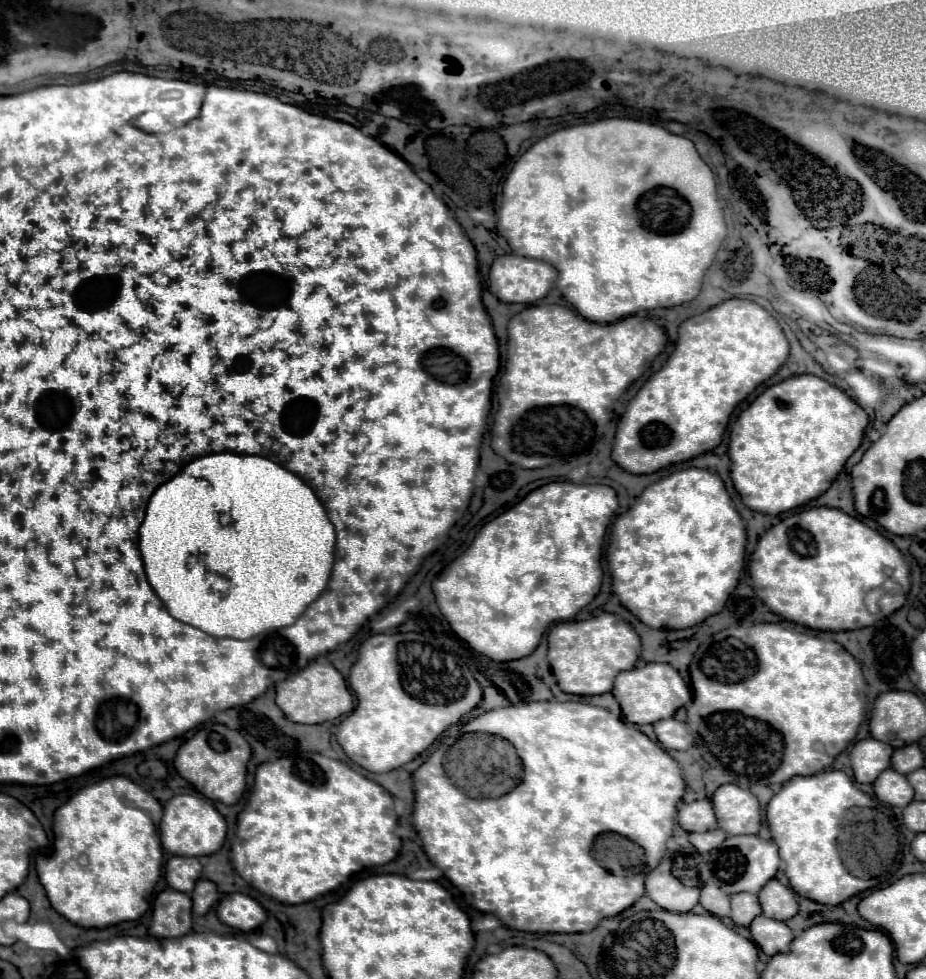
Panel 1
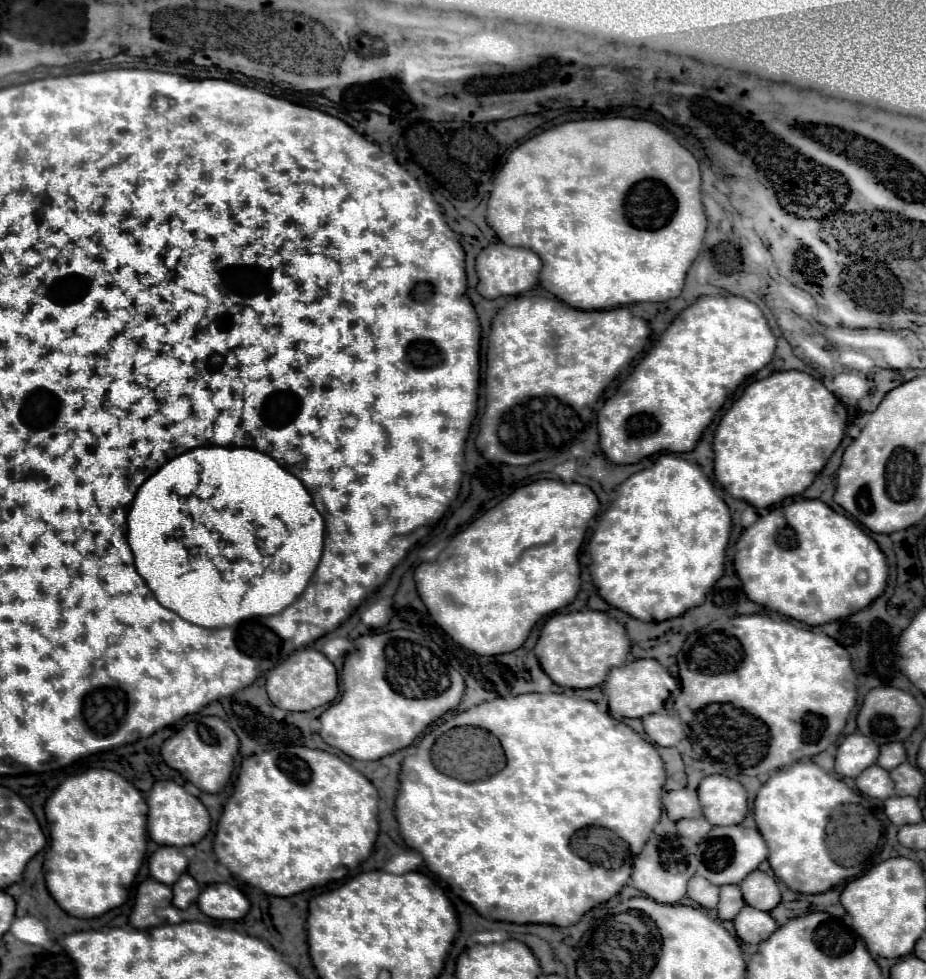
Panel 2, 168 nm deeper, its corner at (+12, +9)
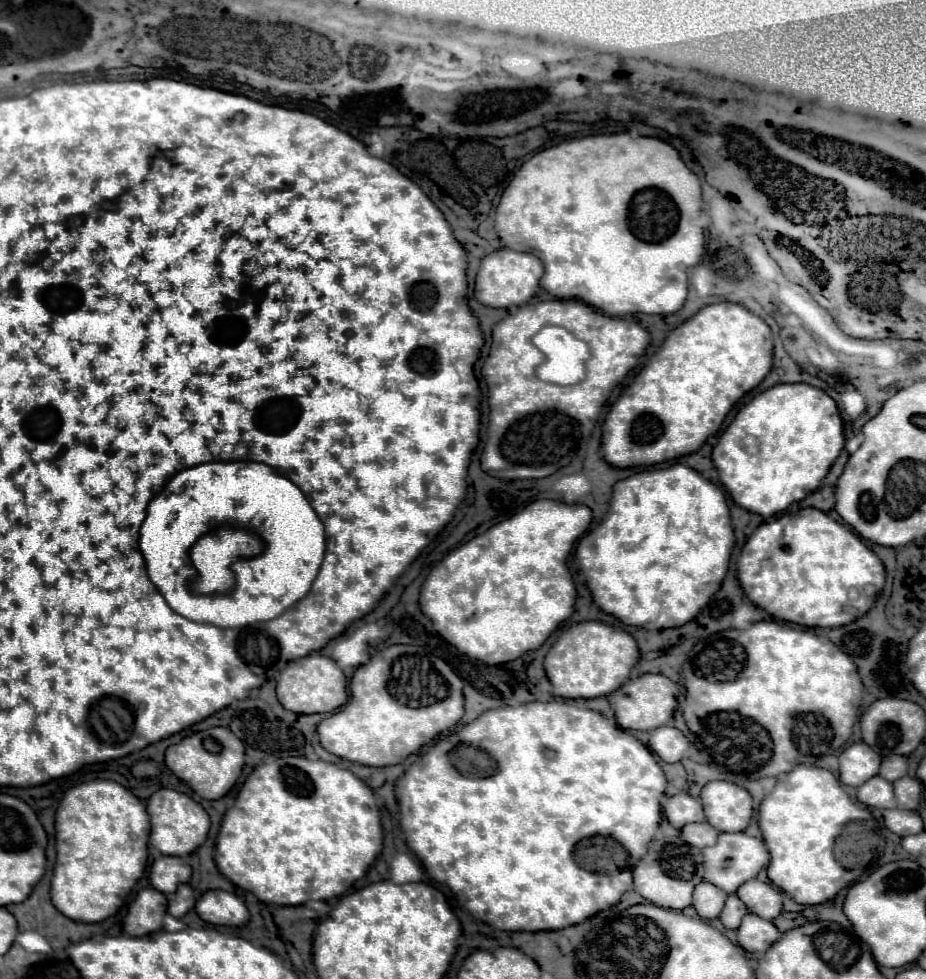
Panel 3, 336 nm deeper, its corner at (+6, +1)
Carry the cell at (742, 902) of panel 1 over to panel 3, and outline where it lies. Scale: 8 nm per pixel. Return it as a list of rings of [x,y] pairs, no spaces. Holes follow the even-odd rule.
[[[729,894],[727,896],[727,902],[725,902],[725,908],[721,912],[721,922],[725,928],[731,928],[731,930],[737,930],[739,928],[739,922],[741,918],[747,914],[747,908],[743,906],[743,902],[739,902],[737,894]]]

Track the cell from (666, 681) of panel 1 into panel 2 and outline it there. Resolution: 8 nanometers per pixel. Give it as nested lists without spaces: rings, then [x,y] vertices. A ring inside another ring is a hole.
[[[641,658],[641,660],[627,662],[619,668],[611,668],[607,680],[601,684],[601,690],[609,700],[609,712],[617,720],[621,720],[621,718],[643,718],[647,714],[661,712],[665,700],[669,698],[675,686],[677,680],[667,672],[665,666],[661,666],[653,658]]]

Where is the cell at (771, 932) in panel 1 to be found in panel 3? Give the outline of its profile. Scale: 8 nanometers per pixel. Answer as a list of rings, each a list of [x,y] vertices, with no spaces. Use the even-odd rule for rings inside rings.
[[[745,914],[741,922],[741,948],[747,952],[765,952],[773,942],[781,938],[781,932],[773,922],[759,918],[757,914]]]

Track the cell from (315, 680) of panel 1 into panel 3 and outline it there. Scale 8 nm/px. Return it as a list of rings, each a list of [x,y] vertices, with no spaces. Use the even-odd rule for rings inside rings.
[[[309,654],[305,658],[291,660],[281,672],[277,682],[277,700],[283,704],[283,708],[295,714],[333,712],[347,702],[347,678],[335,660],[321,654]]]

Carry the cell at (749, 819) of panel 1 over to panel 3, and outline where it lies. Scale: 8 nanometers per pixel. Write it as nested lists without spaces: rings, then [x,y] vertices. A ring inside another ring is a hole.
[[[715,780],[703,786],[701,802],[707,822],[719,832],[743,832],[753,814],[751,794],[733,782]]]

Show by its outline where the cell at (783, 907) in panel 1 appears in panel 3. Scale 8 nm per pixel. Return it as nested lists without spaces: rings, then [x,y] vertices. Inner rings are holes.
[[[757,878],[741,884],[737,888],[737,896],[747,906],[749,912],[765,920],[773,920],[781,914],[781,892]]]

